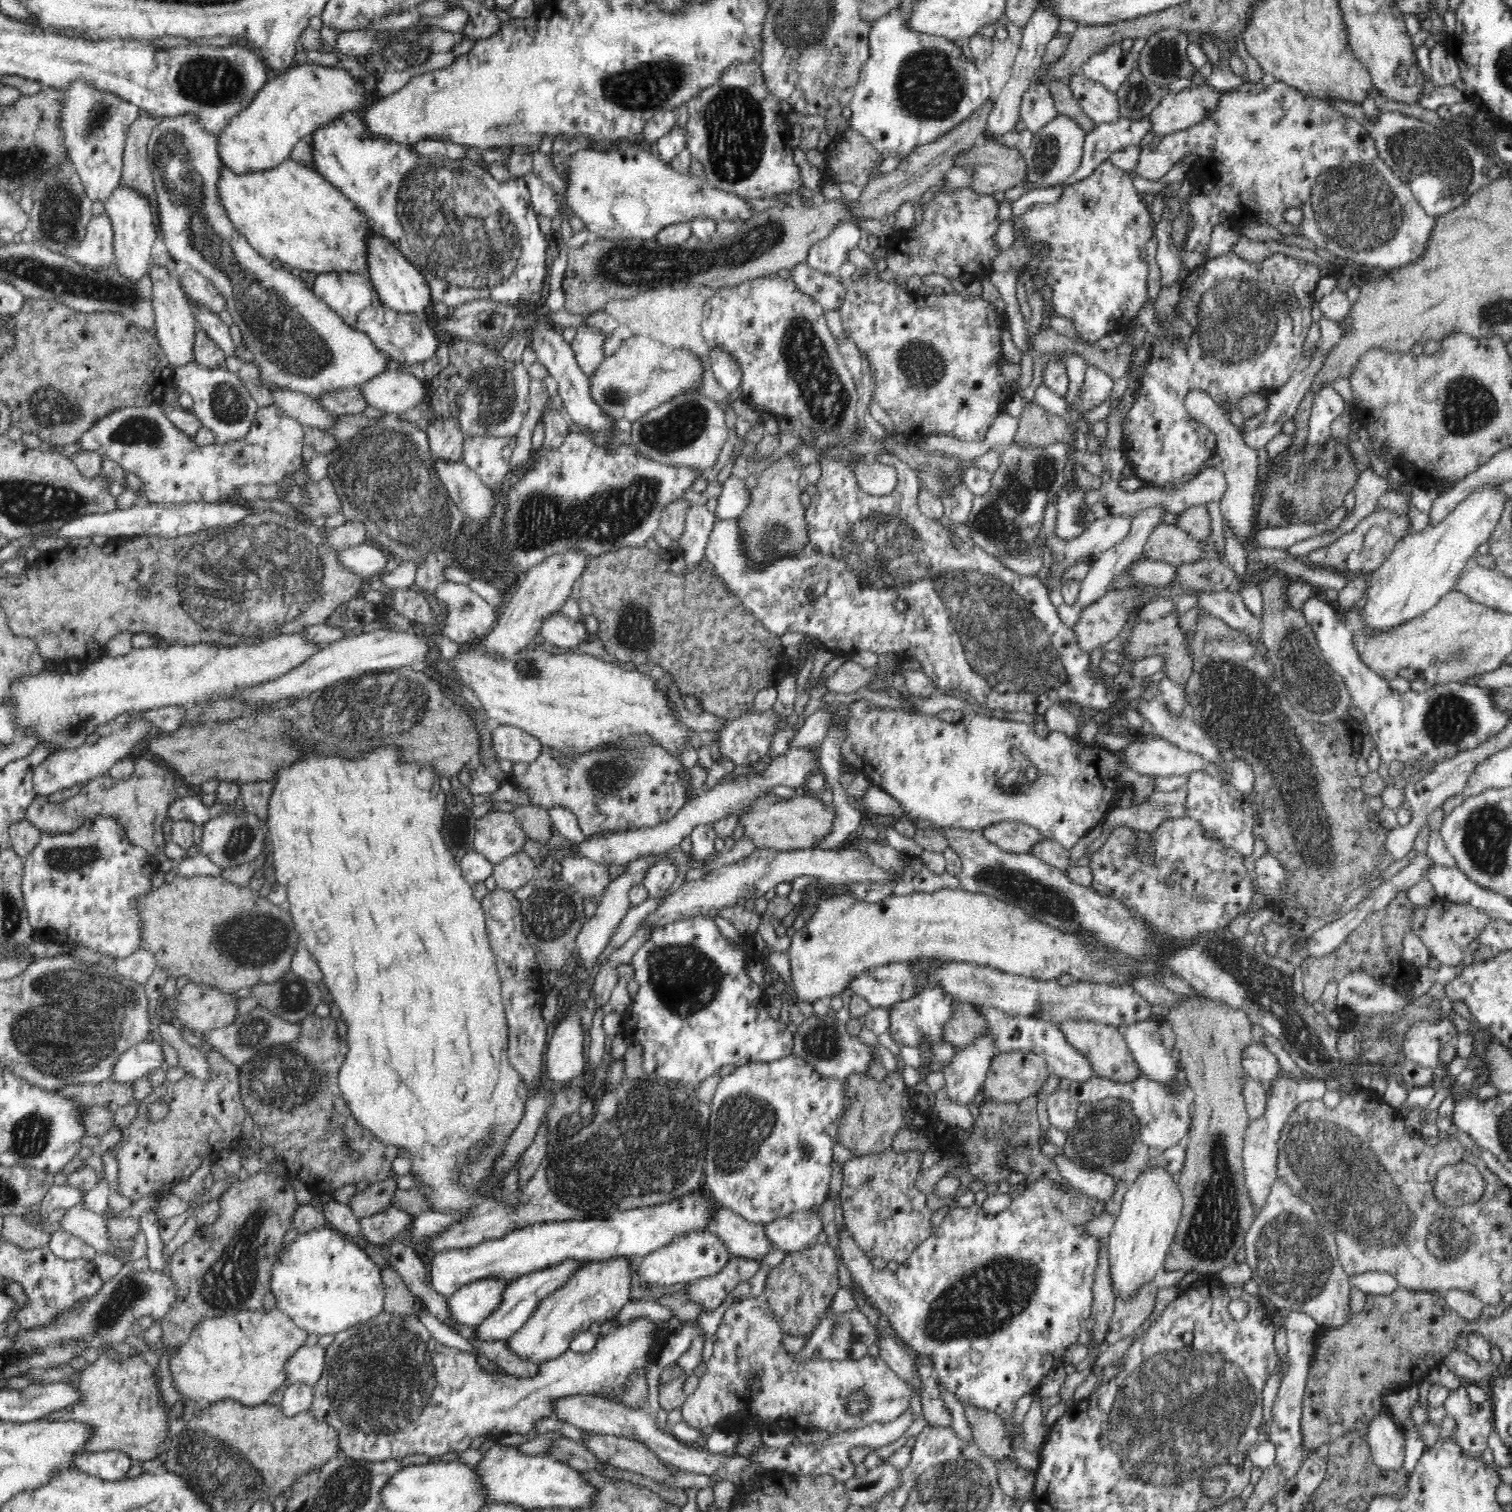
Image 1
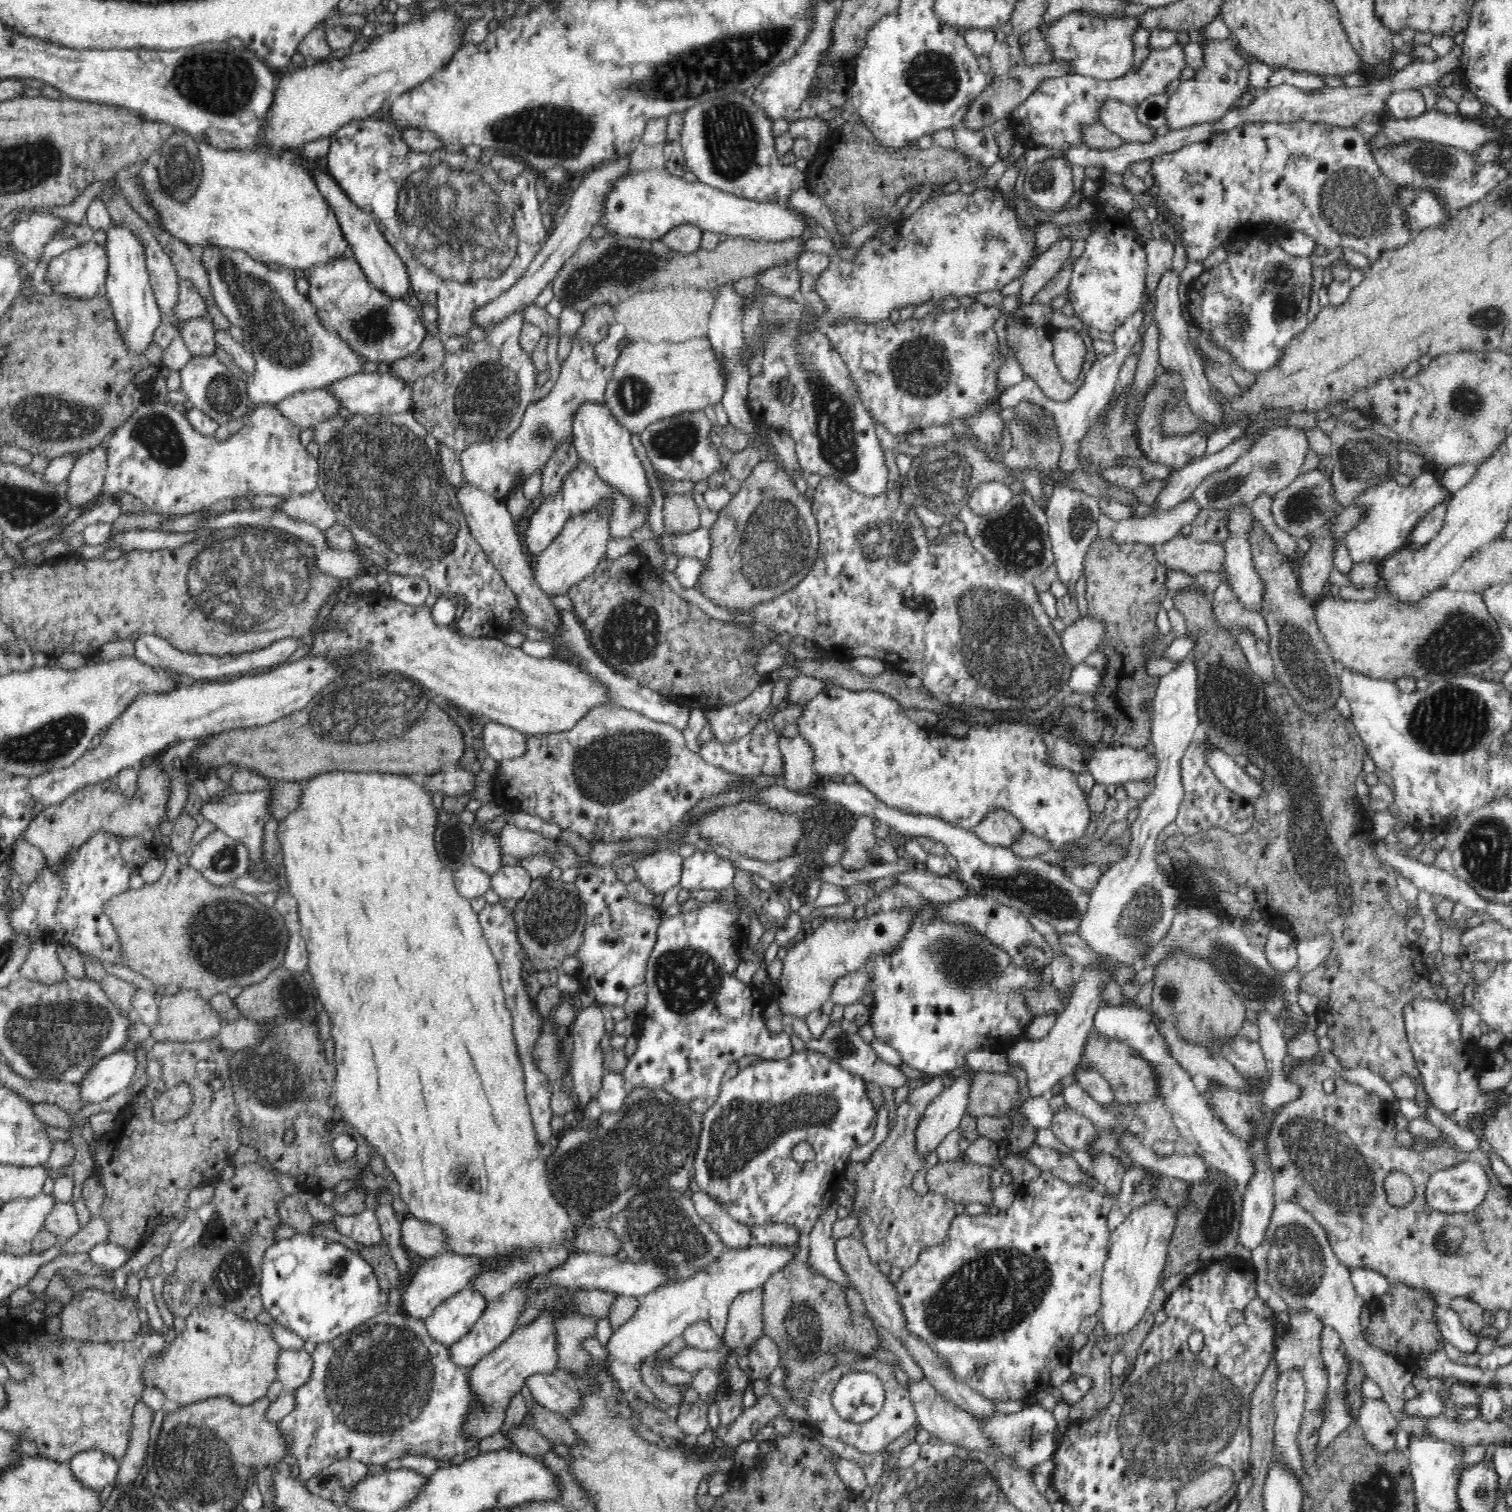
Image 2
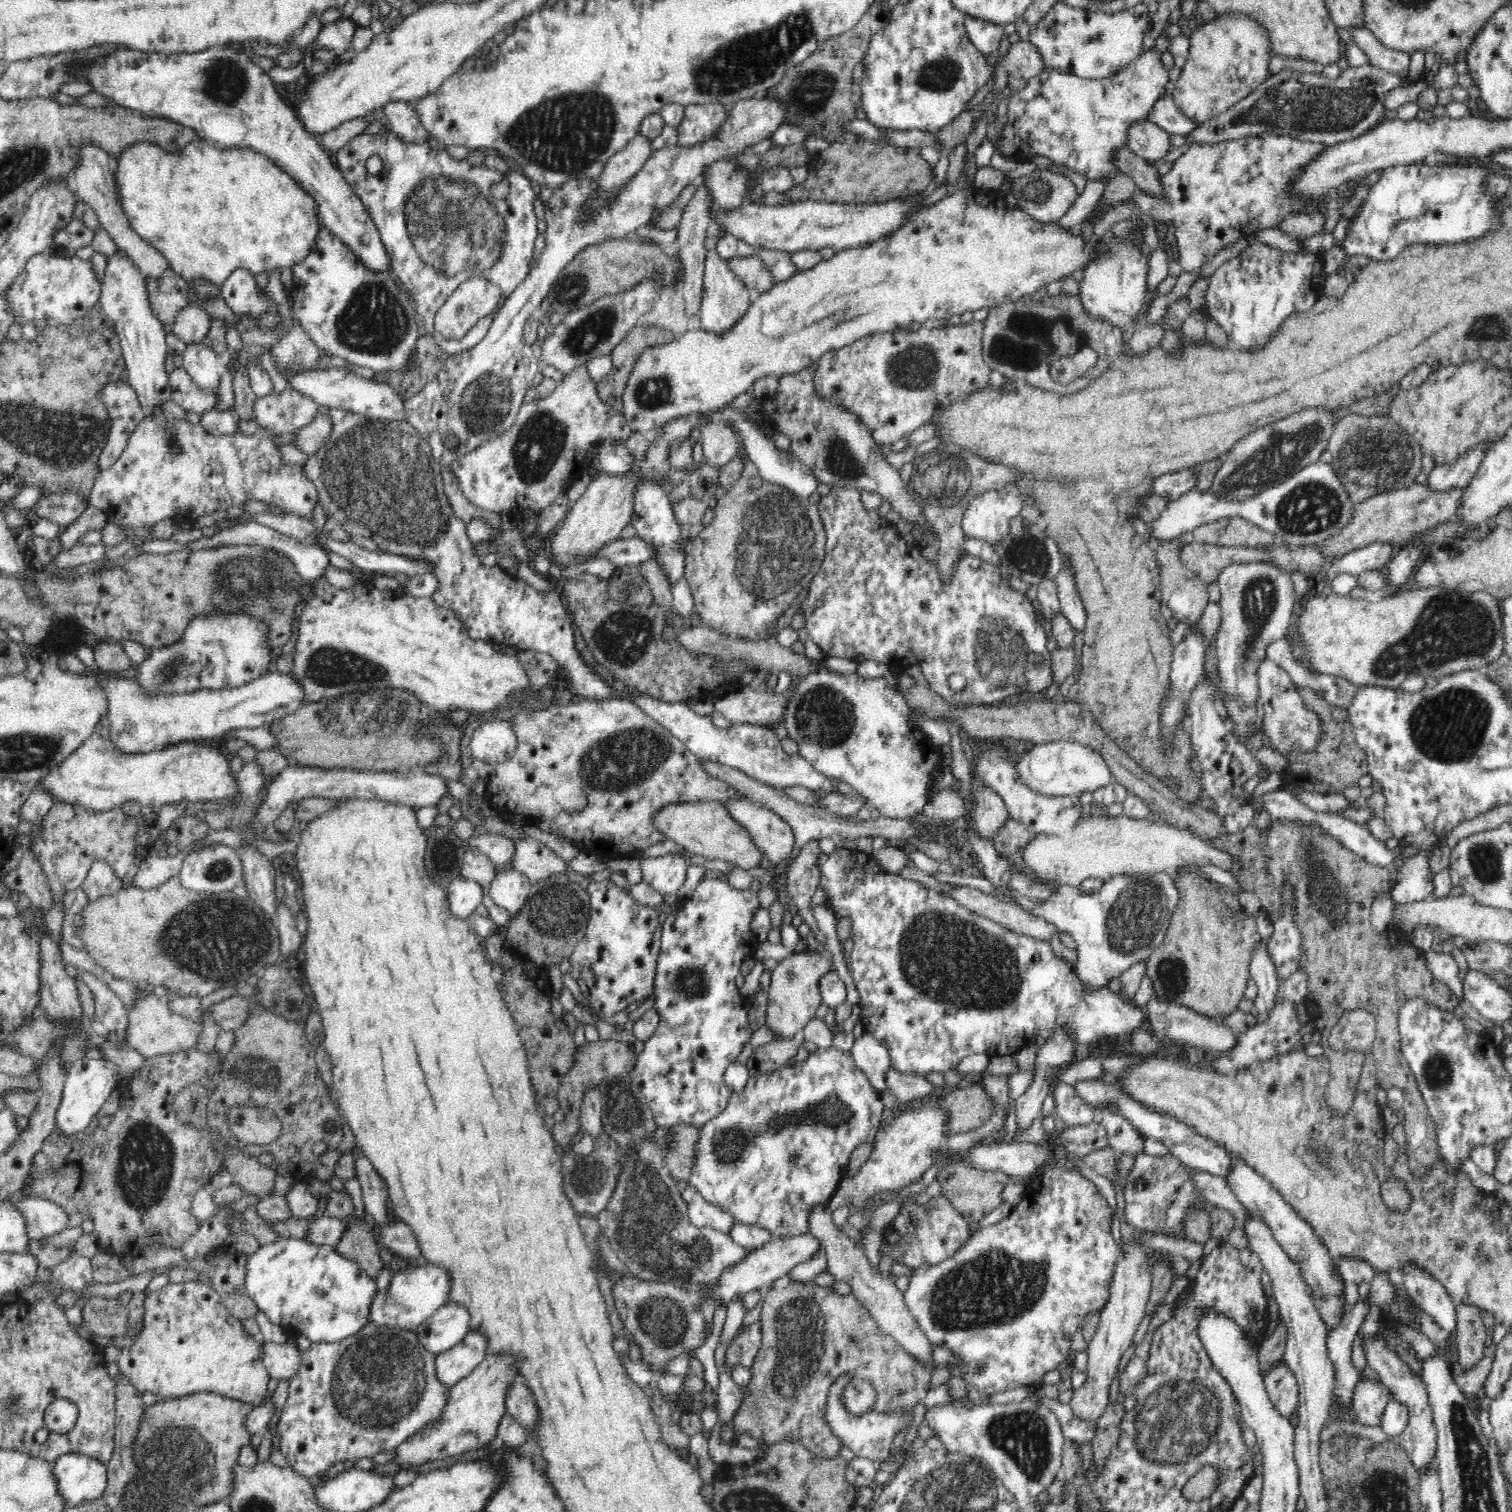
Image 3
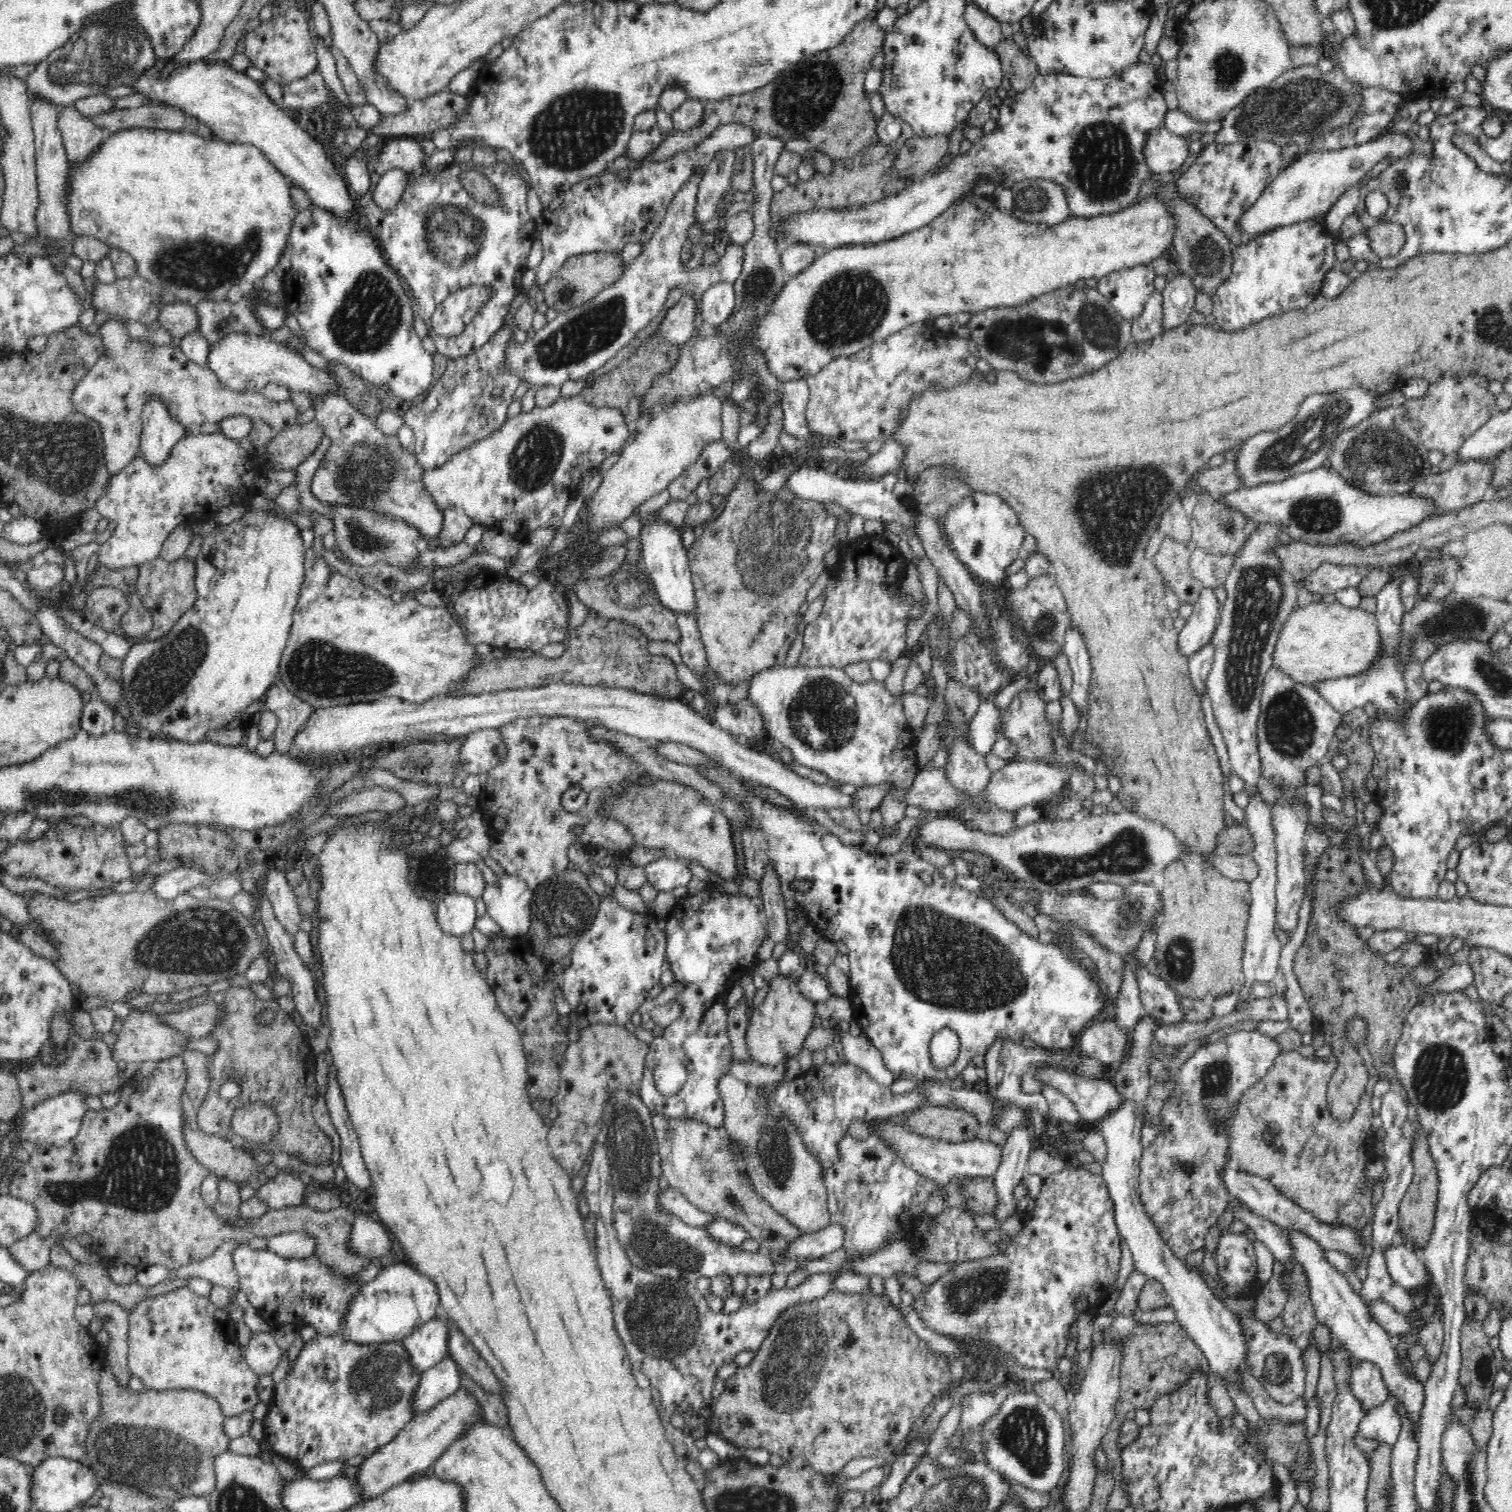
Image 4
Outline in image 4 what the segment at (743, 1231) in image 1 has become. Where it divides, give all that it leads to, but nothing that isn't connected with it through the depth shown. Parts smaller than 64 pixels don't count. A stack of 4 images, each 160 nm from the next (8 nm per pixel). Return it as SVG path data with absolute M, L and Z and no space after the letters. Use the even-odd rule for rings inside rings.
M665 1186L664 1191L659 1194L657 1204L659 1204L661 1210L677 1216L682 1222L692 1227L705 1228L709 1222L717 1218L716 1215L699 1209L692 1201L689 1201L682 1192L669 1186Z

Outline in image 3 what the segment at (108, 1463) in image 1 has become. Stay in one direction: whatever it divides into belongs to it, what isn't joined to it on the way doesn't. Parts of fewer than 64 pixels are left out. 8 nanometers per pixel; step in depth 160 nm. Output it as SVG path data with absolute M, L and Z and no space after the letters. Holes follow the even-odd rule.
M80 1453L62 1455L52 1465L66 1508L84 1500L100 1498L106 1490L107 1466L92 1456Z

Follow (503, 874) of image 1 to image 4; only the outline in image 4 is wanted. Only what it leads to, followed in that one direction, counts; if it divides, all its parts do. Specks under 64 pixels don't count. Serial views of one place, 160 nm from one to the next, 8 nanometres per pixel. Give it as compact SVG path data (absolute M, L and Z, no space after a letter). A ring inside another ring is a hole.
M505 874L497 878L493 884L487 884L482 898L486 905L486 914L500 926L504 934L511 937L521 936L530 928L530 900L533 890L528 888L524 880L518 876Z

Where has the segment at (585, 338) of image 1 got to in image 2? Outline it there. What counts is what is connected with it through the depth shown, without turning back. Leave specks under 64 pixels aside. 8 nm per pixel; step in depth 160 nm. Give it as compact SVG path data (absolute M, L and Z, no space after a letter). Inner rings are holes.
M576 340L573 342L572 352L563 363L557 381L550 392L540 400L534 400L532 404L523 412L523 417L519 427L508 437L496 437L495 439L470 444L466 450L459 453L459 459L465 480L472 486L490 493L496 500L504 501L505 497L514 488L514 484L524 483L534 472L543 474L546 462L550 460L552 452L560 446L560 442L568 438L572 440L572 416L578 412L580 404L586 402L597 402L605 406L604 392L608 384L608 370L596 361L594 346L590 340Z

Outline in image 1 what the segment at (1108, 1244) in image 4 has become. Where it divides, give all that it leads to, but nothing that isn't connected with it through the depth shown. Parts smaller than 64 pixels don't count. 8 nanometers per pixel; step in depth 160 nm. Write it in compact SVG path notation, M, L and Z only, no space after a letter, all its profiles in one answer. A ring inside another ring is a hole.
M1046 1180L1041 1183L1030 1184L1018 1198L1011 1199L1010 1206L997 1213L986 1213L982 1206L973 1204L969 1207L956 1207L950 1209L943 1217L938 1228L933 1229L933 1233L908 1255L907 1260L899 1263L899 1267L892 1272L890 1269L880 1269L877 1271L872 1267L870 1258L856 1244L856 1241L846 1231L842 1231L839 1236L839 1250L846 1268L858 1286L862 1287L862 1292L867 1300L874 1305L883 1315L888 1317L897 1335L905 1342L905 1348L911 1350L914 1356L931 1356L933 1358L933 1369L938 1382L943 1384L949 1392L964 1406L976 1406L979 1410L990 1411L991 1414L999 1416L1003 1422L1008 1423L1006 1428L1007 1438L1013 1442L1014 1427L1009 1426L1010 1415L1016 1402L1025 1394L1033 1395L1039 1388L1040 1380L1050 1371L1058 1366L1063 1366L1063 1355L1068 1346L1076 1343L1080 1334L1082 1320L1091 1317L1091 1306L1093 1300L1092 1284L1094 1284L1094 1272L1098 1266L1098 1250L1100 1249L1100 1239L1096 1235L1086 1235L1082 1231L1082 1224L1092 1220L1094 1216L1104 1212L1105 1203L1077 1192L1073 1188L1066 1188L1066 1192L1055 1192L1055 1184L1047 1184Z

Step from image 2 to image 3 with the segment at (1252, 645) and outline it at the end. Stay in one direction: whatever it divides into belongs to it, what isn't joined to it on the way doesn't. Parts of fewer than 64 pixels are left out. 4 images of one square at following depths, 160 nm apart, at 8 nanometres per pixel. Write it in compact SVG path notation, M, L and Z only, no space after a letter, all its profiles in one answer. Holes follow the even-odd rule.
M1269 657L1258 664L1259 703L1263 713L1262 728L1268 737L1269 744L1274 751L1281 755L1292 750L1312 752L1318 740L1322 738L1322 721L1320 715L1309 710L1301 695L1298 686L1292 677Z

